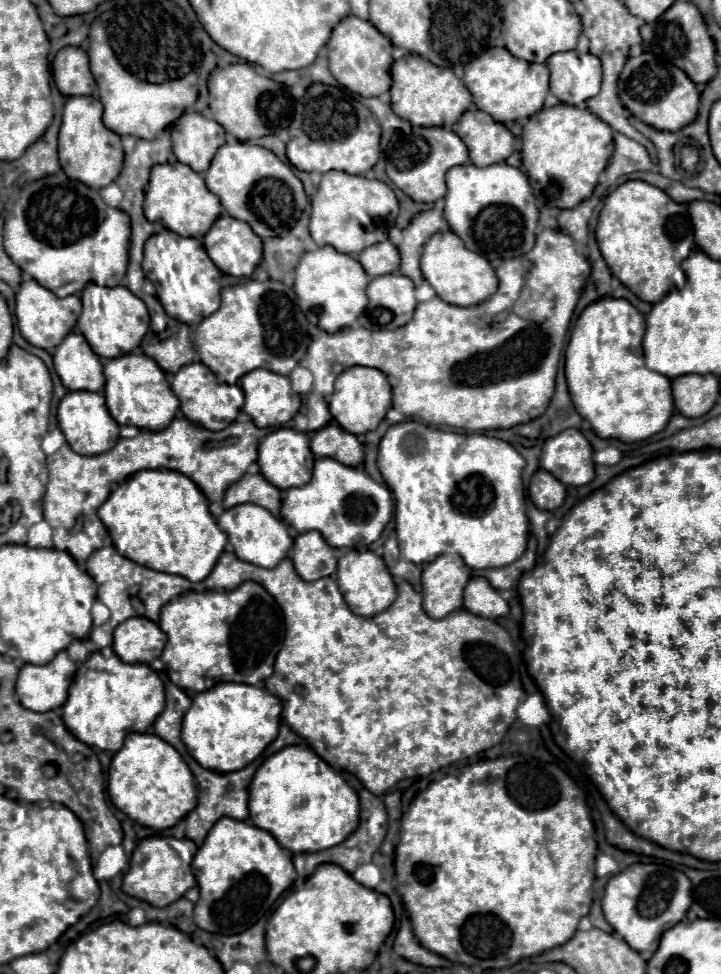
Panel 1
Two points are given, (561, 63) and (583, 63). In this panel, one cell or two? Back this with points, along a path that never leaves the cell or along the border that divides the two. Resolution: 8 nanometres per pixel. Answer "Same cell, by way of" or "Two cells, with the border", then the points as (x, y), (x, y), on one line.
Same cell, by way of (572, 65), (580, 72)

